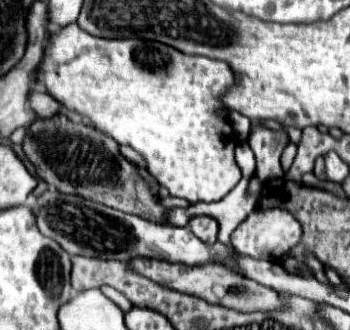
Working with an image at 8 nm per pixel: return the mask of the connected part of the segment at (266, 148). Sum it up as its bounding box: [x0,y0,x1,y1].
[249,126,289,178]

